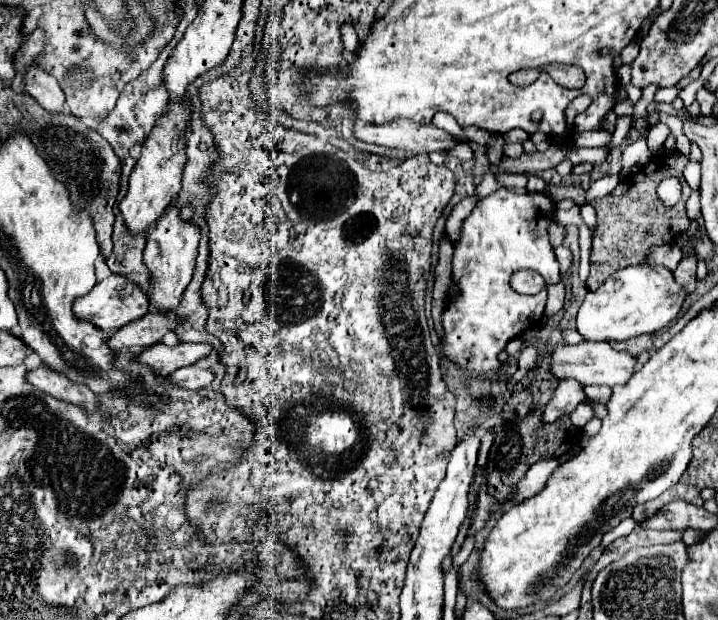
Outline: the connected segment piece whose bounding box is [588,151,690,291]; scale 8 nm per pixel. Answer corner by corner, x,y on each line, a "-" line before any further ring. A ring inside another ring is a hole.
678,151
656,155
644,165
642,171
622,179
620,185
610,195
590,201
598,215
598,227
596,227
592,255
590,255
590,261
592,261
590,279
588,279
590,291
598,289
614,271
626,269
628,265
642,263
642,255
646,255
646,247
650,247
650,243
674,243
676,237
690,227
684,201
680,201
674,207
666,207
656,195
660,181
668,177
680,179
684,197
690,195
690,187
682,175
686,163
688,159
-
648,231
652,231
654,235
648,235

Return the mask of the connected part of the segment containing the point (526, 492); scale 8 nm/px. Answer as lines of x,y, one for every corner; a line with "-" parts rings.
546,459
546,461
534,463
534,465
530,467
530,471
526,473
526,477
522,479
522,487
518,489
518,495
510,497
510,501
520,503
520,501
524,501
524,499
528,499
528,497
540,493
540,491
546,487
548,479
552,477
552,473
554,473
558,467
560,467
560,461
558,461
558,459

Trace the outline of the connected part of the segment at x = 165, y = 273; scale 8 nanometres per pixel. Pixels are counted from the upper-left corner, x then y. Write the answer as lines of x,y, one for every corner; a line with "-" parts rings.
170,205
164,211
164,215
158,219
158,223
154,223
154,231
150,231
144,249
144,263
150,269
154,279
154,289
152,293
148,293
152,305
158,305
170,313
178,307
180,297
194,273
198,241
200,241
200,227
192,219
184,219
180,207
176,205

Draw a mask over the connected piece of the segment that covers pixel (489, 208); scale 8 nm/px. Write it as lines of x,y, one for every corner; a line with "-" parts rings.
500,187
500,189
494,191
492,195
480,199
480,201
476,203
474,211
470,213
470,217
462,221
462,225
460,225
460,239
458,239
456,245
454,245
454,259
452,259
452,283
458,287
458,291
456,291
456,295
448,297
448,307
444,307
444,311
442,311
444,337
440,337
440,351
442,351
442,355
444,355
450,363
454,363
454,365
456,365
460,371
464,371
466,375
480,375
480,377
490,379
490,381
502,381
502,379
506,379
506,375
508,375
508,373
506,373
506,367
508,367
508,365
506,365
504,361
500,361
498,355
506,349
506,345
508,345
514,337
520,337
522,331
536,327
536,325
540,323
540,319
544,317
546,289
542,289
542,291
536,293
536,295
522,295
522,293
518,293
516,289
512,289
510,277
512,277
516,271
520,271
520,269
532,269
532,271
538,271
538,273
544,277
546,285
558,283
558,279
560,279
560,269
558,269
558,261
556,261
556,255
554,255
554,247
550,245
550,237
548,237
548,227
550,227
550,223
554,221
554,213
556,213
556,203
554,203
554,199
552,199
550,195
546,195
546,193
524,193
524,195
516,195
516,193
508,191
506,187

